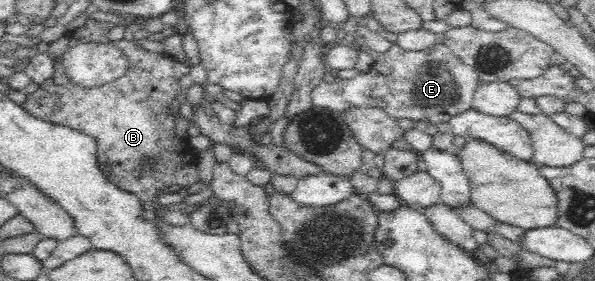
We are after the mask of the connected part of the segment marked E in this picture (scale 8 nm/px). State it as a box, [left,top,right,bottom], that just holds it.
[311,42,480,124]

